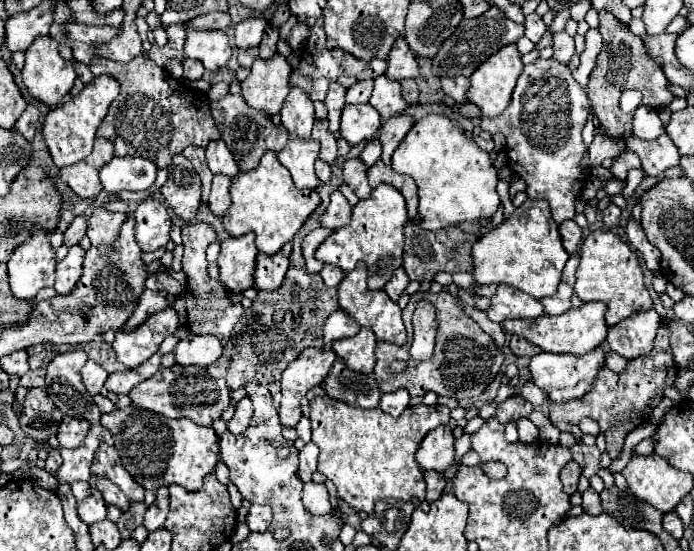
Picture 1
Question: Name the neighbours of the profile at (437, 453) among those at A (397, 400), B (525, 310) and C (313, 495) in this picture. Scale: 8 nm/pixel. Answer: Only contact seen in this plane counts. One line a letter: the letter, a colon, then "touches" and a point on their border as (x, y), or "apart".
A: apart
B: apart
C: apart

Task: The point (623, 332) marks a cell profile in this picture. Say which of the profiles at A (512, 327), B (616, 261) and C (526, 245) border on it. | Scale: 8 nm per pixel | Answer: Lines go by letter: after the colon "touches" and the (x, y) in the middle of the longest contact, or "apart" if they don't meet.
A: touches (606, 336)
B: touches (629, 316)
C: apart

